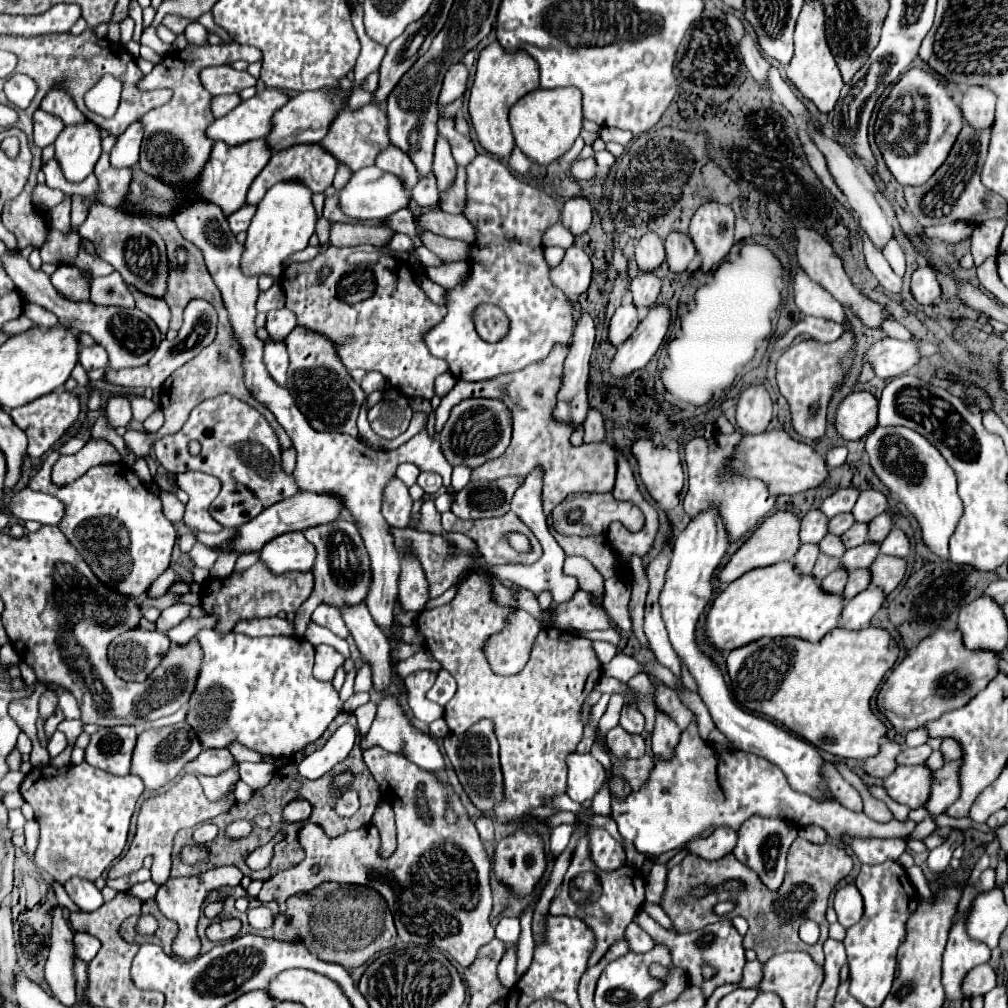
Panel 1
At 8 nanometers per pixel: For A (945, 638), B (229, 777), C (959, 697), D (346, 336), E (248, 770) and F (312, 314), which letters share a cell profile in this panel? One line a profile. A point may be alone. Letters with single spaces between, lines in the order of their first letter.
A C
B
D F
E

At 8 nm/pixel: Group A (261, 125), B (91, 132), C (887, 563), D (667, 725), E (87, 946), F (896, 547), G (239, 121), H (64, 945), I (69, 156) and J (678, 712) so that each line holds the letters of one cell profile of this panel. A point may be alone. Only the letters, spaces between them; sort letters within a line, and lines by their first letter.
A G
B I
C
D
E
F
H
J

